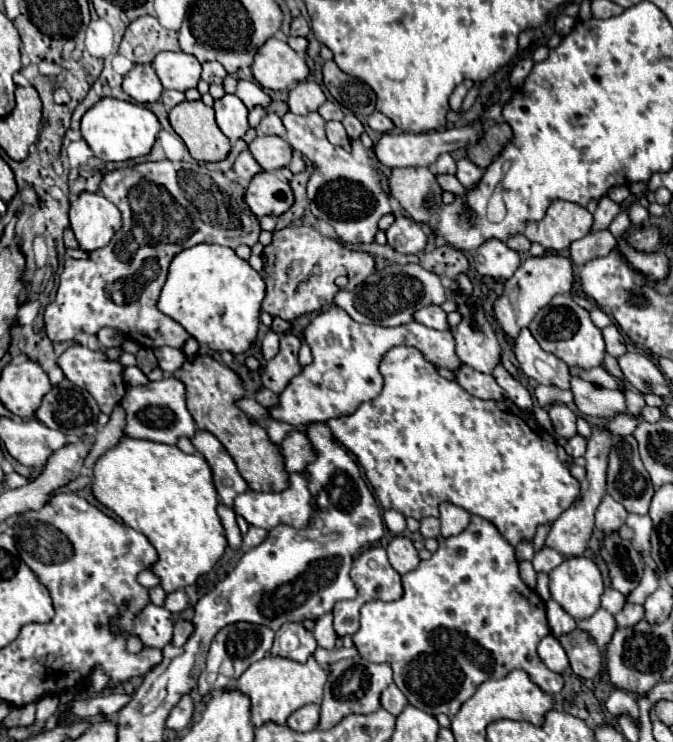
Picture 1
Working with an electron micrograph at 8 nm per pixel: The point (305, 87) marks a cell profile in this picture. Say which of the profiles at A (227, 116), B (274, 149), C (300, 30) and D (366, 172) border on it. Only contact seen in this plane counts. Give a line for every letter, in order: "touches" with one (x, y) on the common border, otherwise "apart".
A: apart
B: apart
C: apart
D: touches (301, 114)

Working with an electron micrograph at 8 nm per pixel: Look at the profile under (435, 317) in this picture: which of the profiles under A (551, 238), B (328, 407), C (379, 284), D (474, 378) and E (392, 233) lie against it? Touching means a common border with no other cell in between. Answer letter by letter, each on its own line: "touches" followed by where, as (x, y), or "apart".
A: apart
B: touches (428, 326)
C: touches (424, 306)
D: apart
E: apart

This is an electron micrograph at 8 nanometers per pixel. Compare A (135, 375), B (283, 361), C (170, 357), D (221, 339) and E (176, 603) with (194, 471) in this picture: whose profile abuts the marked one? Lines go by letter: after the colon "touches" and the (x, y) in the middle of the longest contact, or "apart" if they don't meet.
A: apart
B: apart
C: apart
D: apart
E: touches (174, 590)

